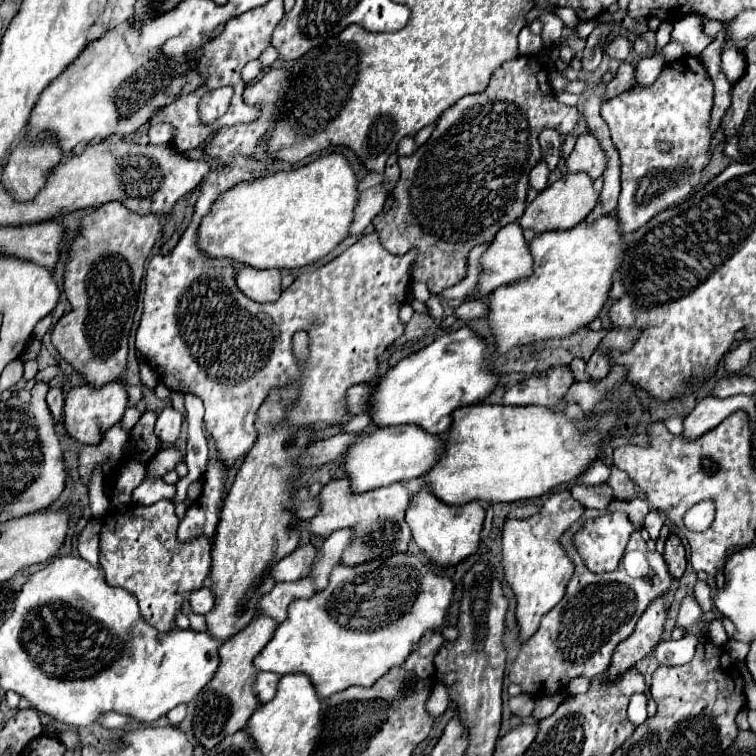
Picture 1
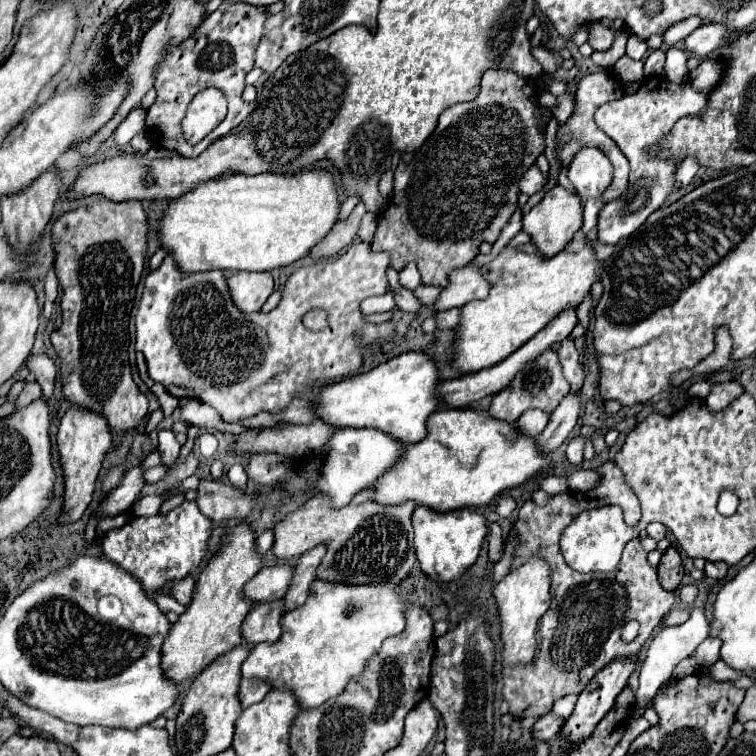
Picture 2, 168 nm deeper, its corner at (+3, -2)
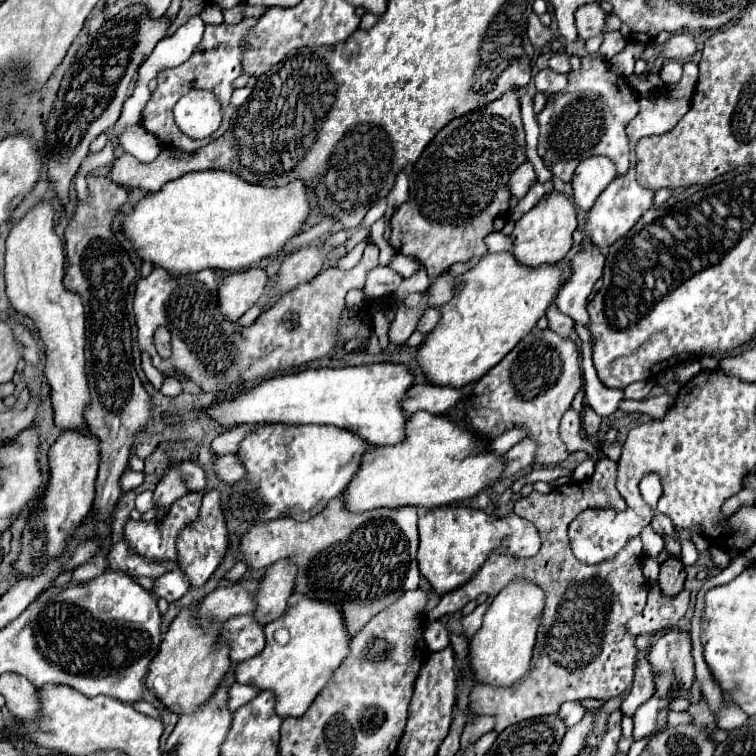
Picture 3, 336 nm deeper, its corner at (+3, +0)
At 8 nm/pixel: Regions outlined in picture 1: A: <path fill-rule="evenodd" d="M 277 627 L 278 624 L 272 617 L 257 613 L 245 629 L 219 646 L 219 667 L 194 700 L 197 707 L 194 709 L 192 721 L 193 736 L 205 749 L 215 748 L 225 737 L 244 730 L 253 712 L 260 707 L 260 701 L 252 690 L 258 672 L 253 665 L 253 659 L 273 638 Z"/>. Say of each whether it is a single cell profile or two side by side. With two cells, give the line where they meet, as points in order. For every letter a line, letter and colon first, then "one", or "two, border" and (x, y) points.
A: one

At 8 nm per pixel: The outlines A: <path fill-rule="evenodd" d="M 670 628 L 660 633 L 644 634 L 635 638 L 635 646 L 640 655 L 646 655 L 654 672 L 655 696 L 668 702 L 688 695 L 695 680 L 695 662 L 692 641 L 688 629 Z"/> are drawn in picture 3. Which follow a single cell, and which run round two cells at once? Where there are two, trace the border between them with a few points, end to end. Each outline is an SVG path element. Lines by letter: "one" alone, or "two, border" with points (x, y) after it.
A: two, border (658, 633), (647, 650), (647, 654)

